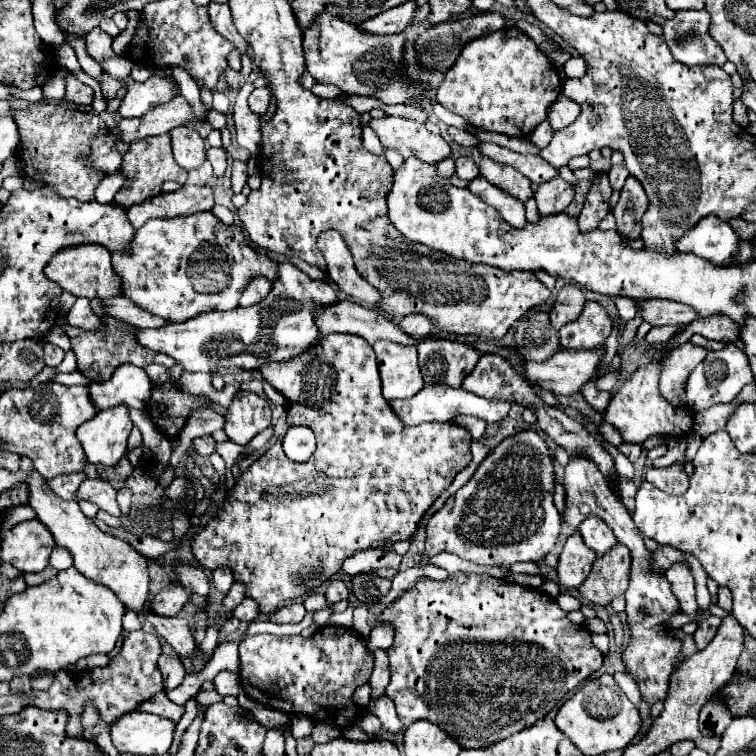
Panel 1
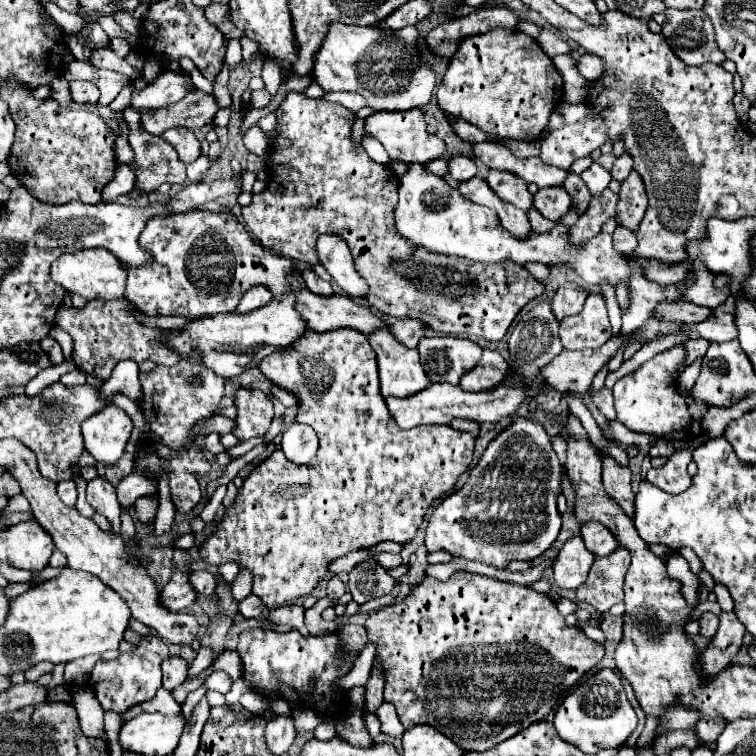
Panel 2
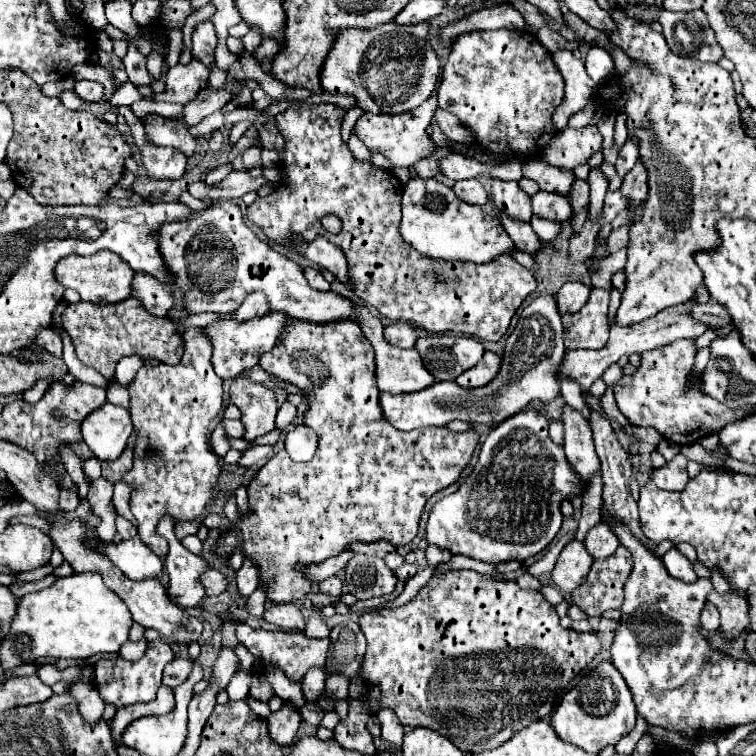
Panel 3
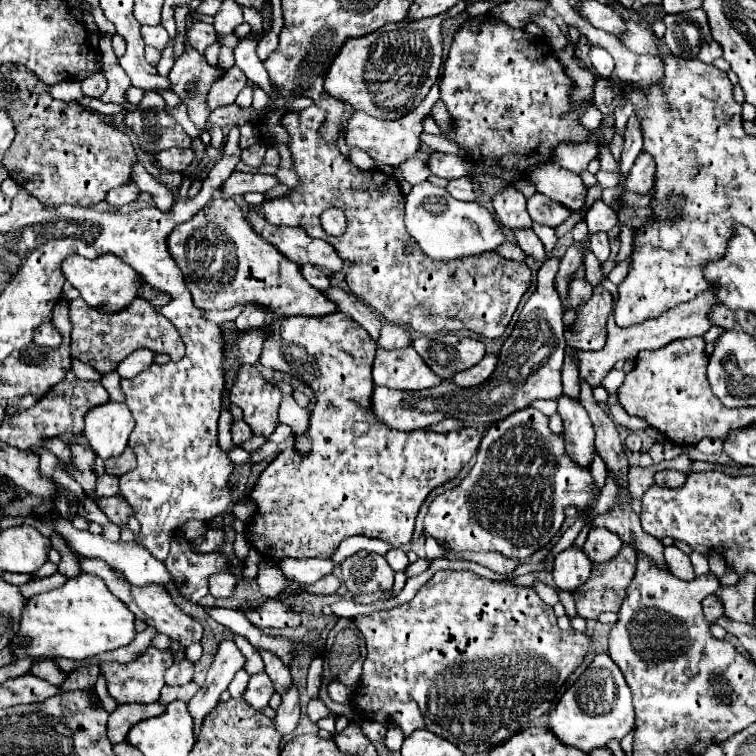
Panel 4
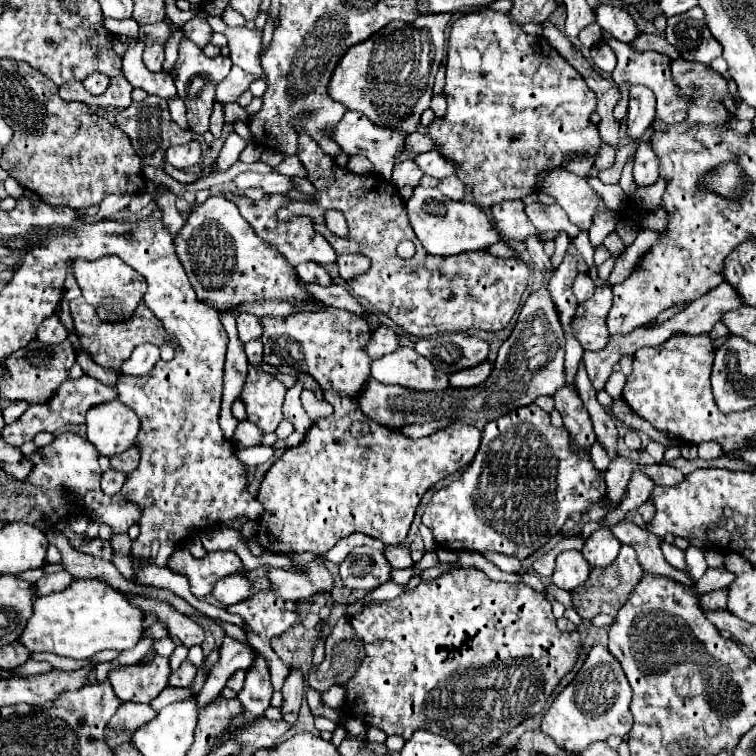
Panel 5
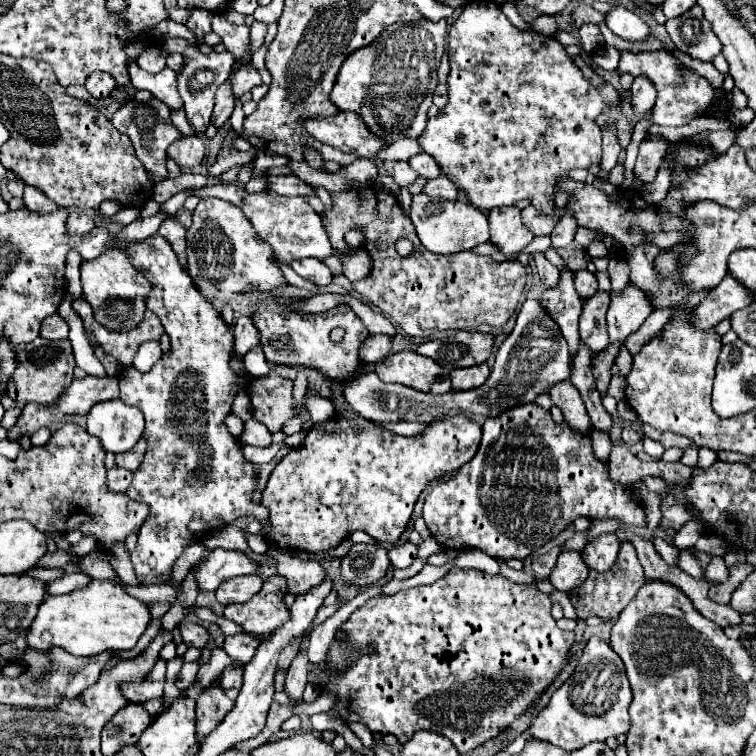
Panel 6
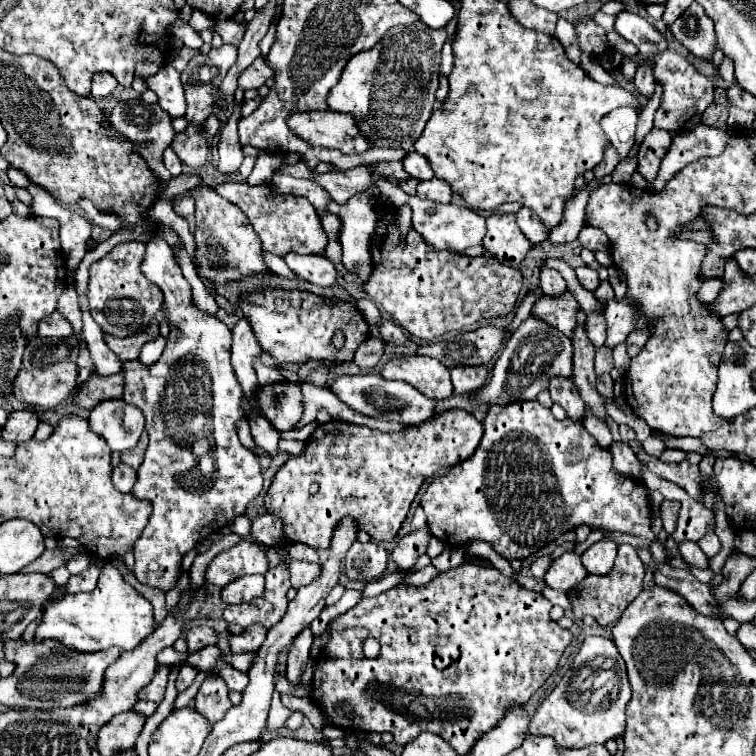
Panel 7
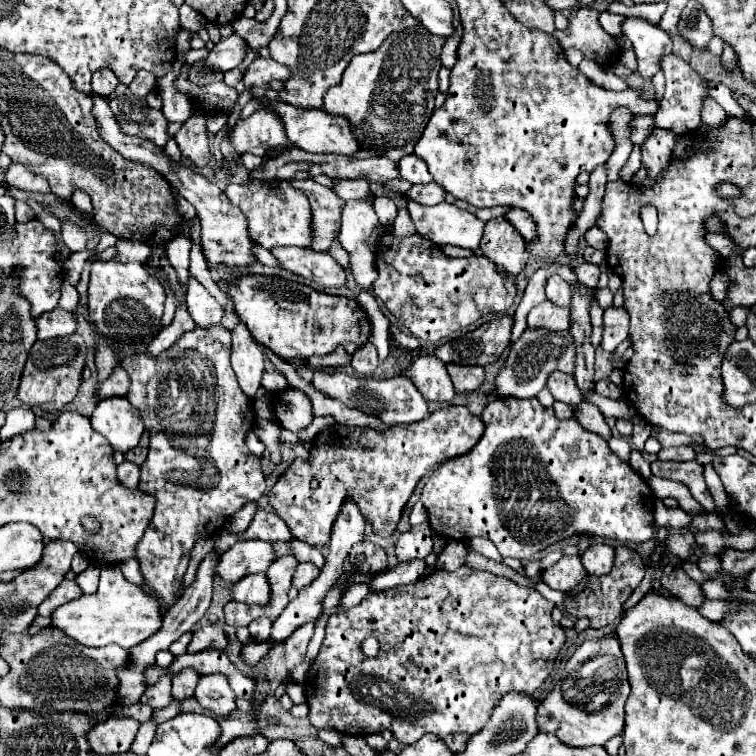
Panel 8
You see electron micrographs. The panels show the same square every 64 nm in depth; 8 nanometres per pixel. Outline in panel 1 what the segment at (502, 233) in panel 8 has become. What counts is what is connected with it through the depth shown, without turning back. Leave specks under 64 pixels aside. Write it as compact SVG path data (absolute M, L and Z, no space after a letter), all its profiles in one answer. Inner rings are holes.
M482 158L480 172L490 184L496 184L500 190L508 192L510 196L516 196L518 200L522 200L522 204L526 204L532 198L530 180L526 176L522 176L520 172L516 172L514 168L496 164L490 158Z

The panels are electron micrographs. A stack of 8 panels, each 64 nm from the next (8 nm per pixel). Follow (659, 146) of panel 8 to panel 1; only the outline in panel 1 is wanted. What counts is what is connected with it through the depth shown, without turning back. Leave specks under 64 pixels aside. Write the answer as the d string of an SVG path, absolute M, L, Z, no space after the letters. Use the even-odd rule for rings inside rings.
M630 176L620 192L620 200L614 208L618 232L628 238L640 236L640 220L648 208L648 196L634 176Z

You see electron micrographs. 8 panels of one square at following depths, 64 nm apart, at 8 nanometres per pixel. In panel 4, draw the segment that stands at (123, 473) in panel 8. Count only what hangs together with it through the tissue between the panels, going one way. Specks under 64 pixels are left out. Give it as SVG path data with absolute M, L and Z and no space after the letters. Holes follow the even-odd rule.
M102 474L98 478L98 484L96 484L96 494L98 496L114 496L118 492L118 482L120 478L118 476L112 476L112 474Z

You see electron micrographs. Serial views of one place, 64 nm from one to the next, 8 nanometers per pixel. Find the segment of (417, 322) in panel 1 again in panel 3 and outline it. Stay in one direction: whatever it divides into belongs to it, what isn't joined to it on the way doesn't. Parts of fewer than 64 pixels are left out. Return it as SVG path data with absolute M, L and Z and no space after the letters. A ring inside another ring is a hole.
M392 322L384 328L384 338L396 348L414 348L416 330L406 322Z

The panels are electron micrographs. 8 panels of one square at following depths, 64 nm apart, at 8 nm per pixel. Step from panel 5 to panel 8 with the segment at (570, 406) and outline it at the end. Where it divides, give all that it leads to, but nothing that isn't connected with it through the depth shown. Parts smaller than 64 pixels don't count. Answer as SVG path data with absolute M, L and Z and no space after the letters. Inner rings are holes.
M552 372L552 376L548 376L548 390L552 392L554 400L560 400L572 406L578 406L582 402L580 388L576 388L576 380L572 380L570 374Z

